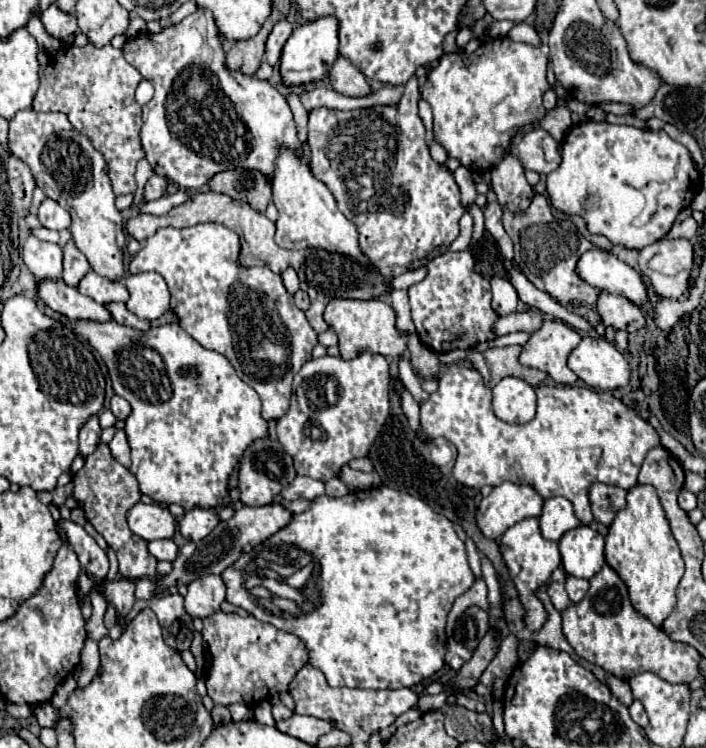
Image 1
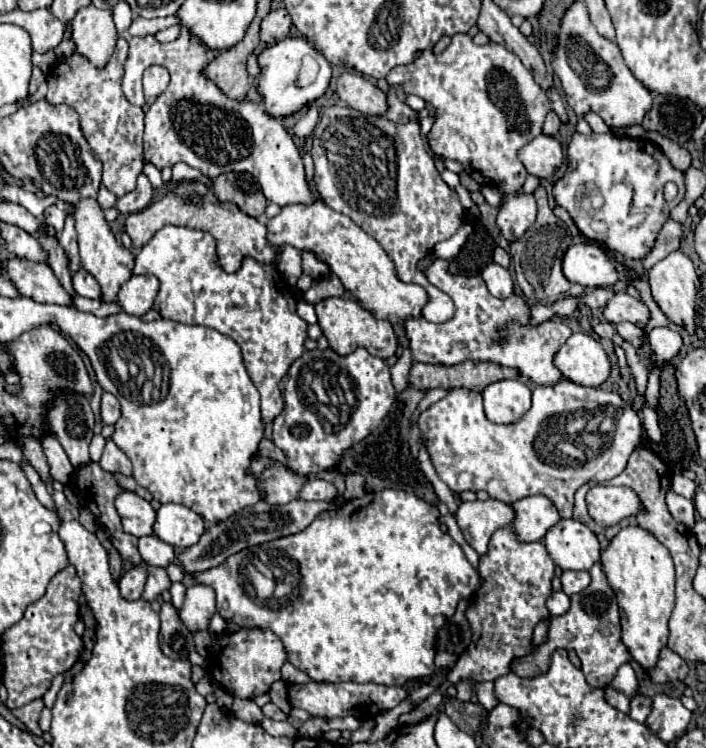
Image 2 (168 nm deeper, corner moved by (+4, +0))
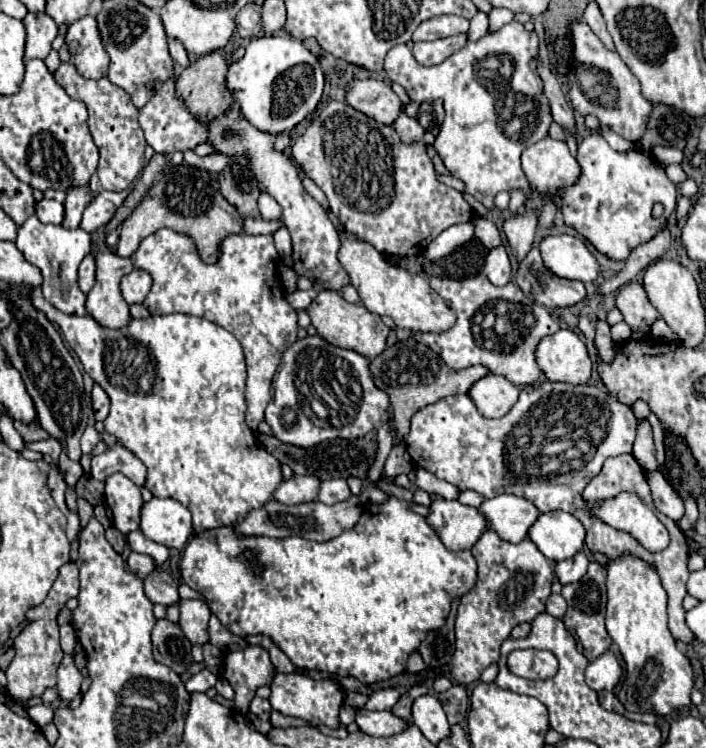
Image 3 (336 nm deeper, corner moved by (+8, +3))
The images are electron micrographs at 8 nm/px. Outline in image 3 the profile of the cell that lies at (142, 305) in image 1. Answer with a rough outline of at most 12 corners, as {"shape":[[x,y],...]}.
{"shape":[[145,270],[121,278],[127,304],[141,304],[151,290]]}

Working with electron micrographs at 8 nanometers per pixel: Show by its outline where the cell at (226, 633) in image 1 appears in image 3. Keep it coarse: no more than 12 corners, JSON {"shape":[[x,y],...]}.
{"shape":[[261,646],[229,652],[223,678],[245,714],[259,686],[271,684],[273,664]]}

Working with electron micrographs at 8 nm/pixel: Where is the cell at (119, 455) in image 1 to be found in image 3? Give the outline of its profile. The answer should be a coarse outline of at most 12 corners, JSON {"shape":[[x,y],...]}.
{"shape":[[123,446],[91,458],[91,478],[123,472],[139,488],[145,464]]}

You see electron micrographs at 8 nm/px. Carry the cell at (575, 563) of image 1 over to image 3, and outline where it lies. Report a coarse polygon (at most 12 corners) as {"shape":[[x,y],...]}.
{"shape":[[553,510],[529,528],[543,556],[559,562],[583,550],[585,528]]}

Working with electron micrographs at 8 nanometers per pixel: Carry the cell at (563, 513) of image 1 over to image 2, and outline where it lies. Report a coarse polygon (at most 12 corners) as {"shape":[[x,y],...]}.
{"shape":[[545,495],[517,501],[513,529],[519,541],[541,541],[559,523]]}

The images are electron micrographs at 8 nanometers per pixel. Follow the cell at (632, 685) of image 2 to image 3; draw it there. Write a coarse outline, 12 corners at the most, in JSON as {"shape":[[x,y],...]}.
{"shape":[[611,650],[585,668],[593,690],[611,690],[621,666]]}

